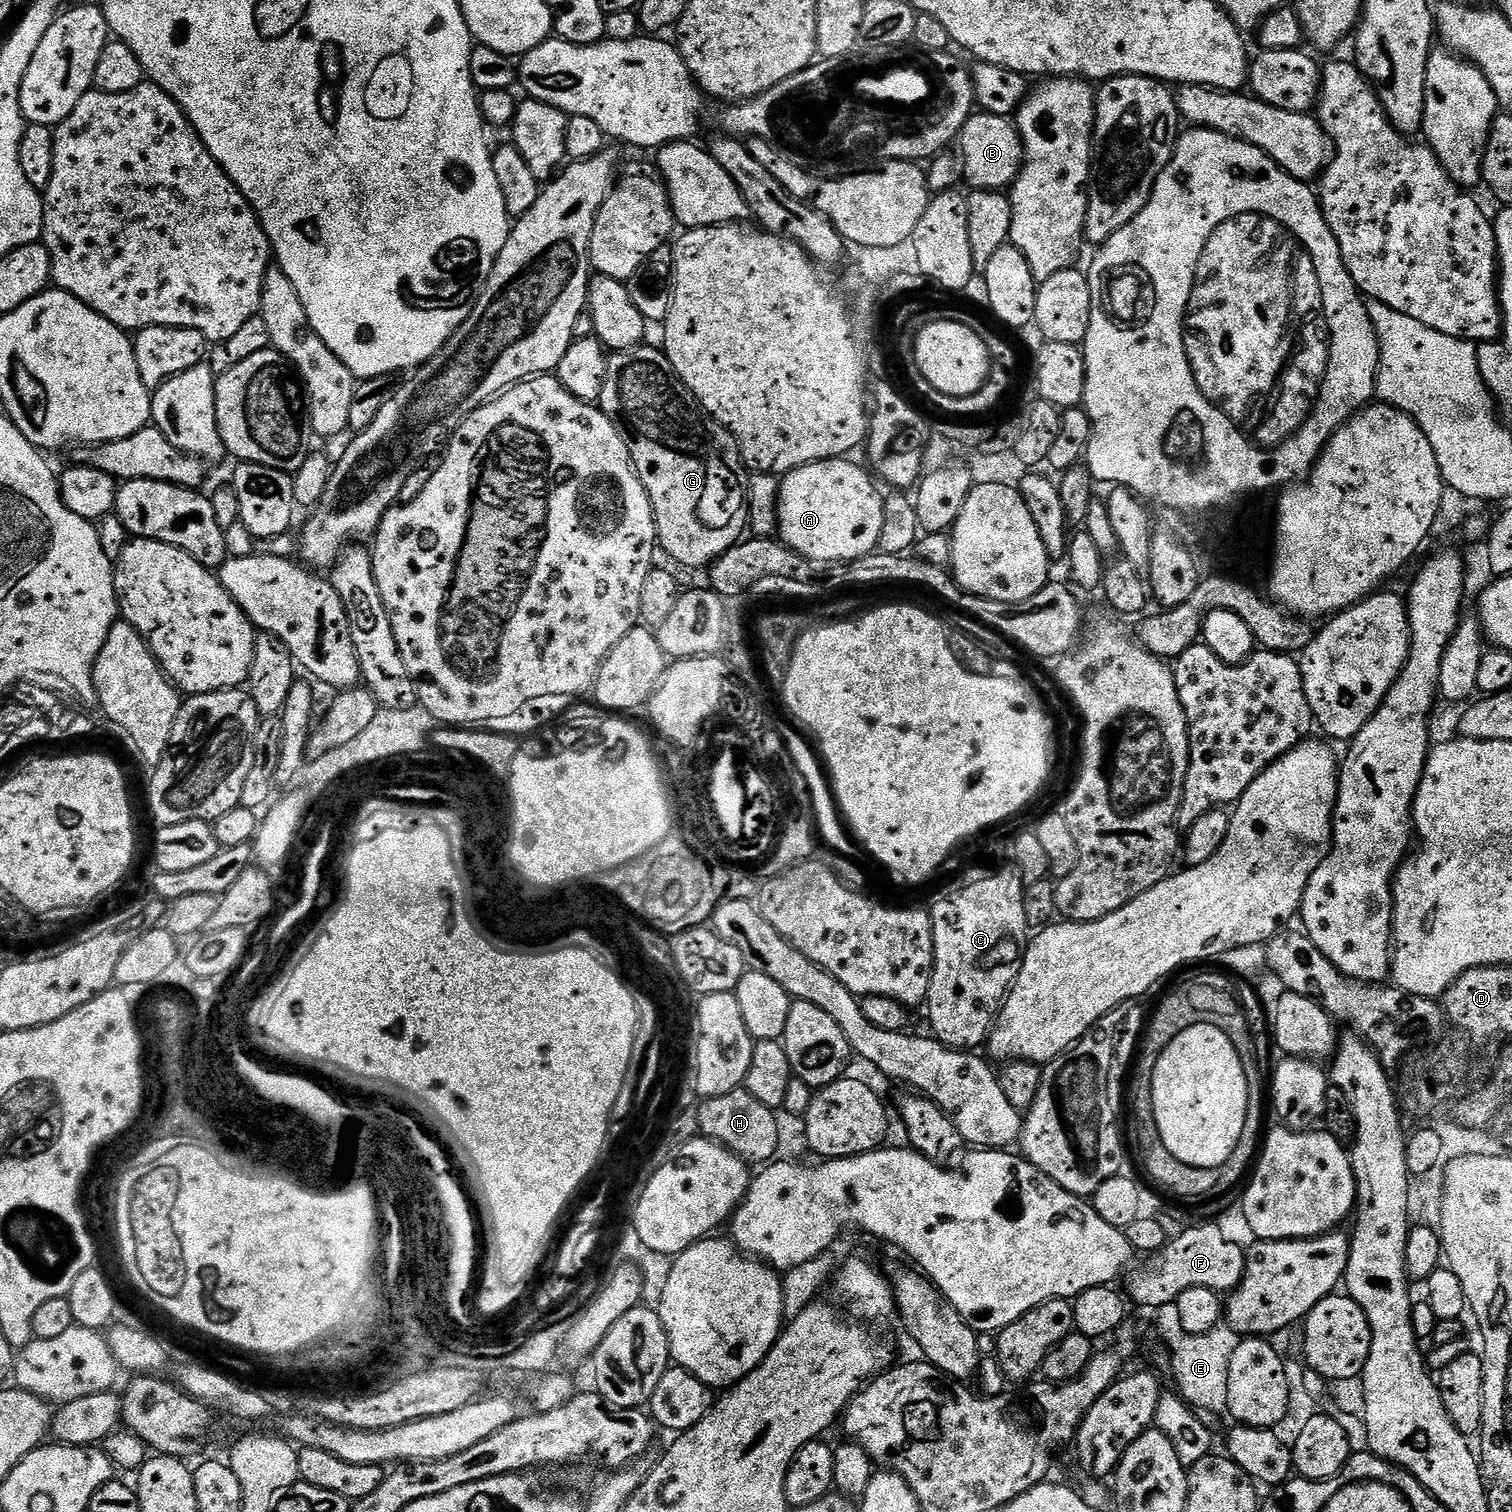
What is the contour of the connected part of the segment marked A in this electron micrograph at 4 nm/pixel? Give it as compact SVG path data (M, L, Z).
M848 458L815 460L812 464L783 473L776 497L776 526L779 539L787 548L818 562L847 562L877 551L885 497L876 489L877 481L870 475L869 469L859 468L850 461Z

